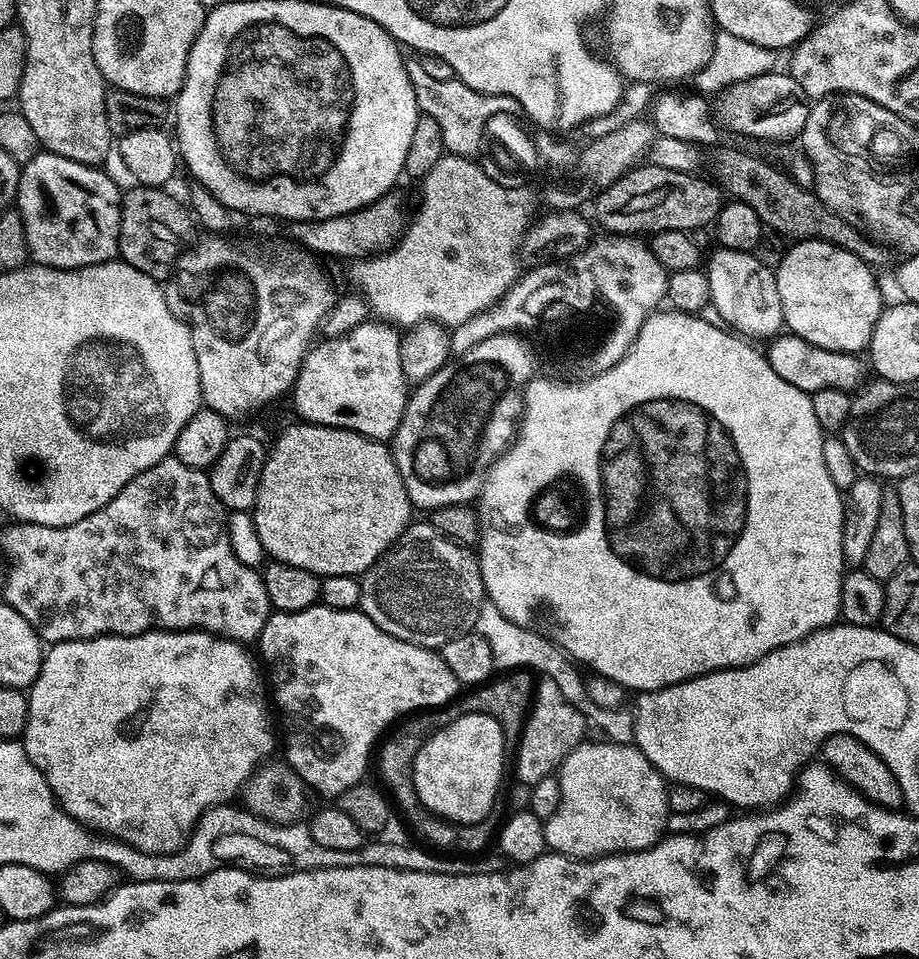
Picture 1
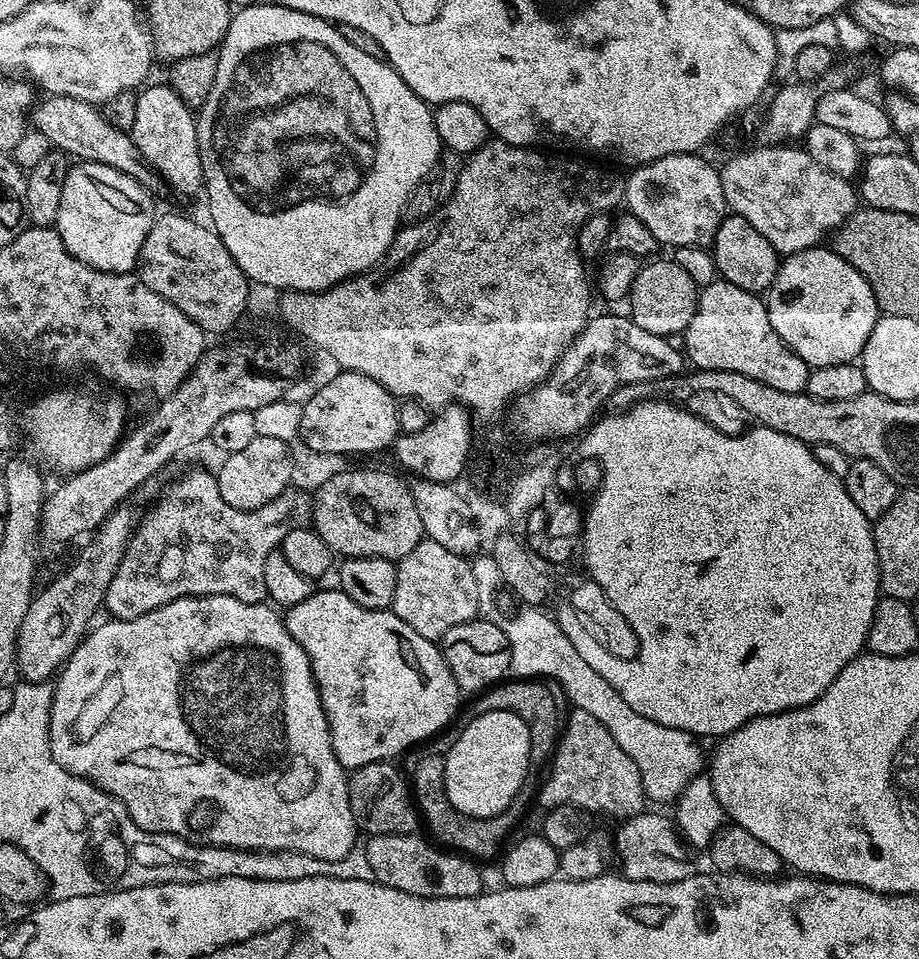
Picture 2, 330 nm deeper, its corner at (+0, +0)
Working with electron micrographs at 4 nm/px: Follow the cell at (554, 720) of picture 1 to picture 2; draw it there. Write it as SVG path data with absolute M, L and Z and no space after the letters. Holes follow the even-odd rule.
M572 708L569 713L563 721L556 751L550 757L548 776L546 772L546 779L538 788L538 804L540 800L541 809L573 804L589 813L605 812L608 816L622 816L621 818L629 818L645 811L642 774L638 774L638 766L634 766L630 754L626 754L626 750L622 750L622 746L614 742L610 730L606 730L606 726L598 722L598 718L586 714L586 710L581 708Z

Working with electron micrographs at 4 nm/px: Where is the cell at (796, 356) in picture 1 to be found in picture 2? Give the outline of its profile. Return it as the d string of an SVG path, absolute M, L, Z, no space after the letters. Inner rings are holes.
M717 278L710 286L699 289L696 313L690 326L682 333L683 351L693 369L730 370L746 374L754 382L774 386L779 392L802 392L808 386L808 361L784 341L770 326L768 305L757 293L734 286L729 280Z

